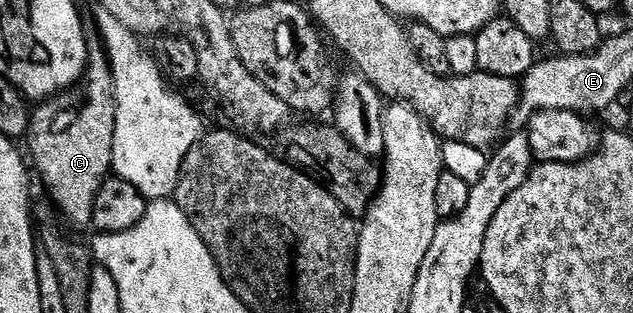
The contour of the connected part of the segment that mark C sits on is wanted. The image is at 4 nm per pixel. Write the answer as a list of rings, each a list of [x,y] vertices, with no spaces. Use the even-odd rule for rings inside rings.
[[[93,71],[87,72],[85,76],[81,78],[73,87],[67,88],[65,91],[41,102],[42,105],[39,109],[35,108],[33,110],[32,116],[30,118],[30,127],[26,131],[26,136],[24,138],[24,144],[30,148],[29,160],[32,162],[34,160],[33,168],[36,170],[38,168],[38,173],[42,176],[42,185],[46,188],[46,193],[48,196],[54,200],[54,205],[56,208],[62,212],[61,220],[65,222],[67,226],[75,225],[76,228],[82,229],[87,228],[90,225],[90,220],[92,219],[92,203],[96,203],[96,191],[100,191],[103,181],[107,177],[111,176],[113,163],[113,129],[114,120],[116,119],[116,109],[117,104],[114,102],[114,89],[113,89],[113,75],[109,71],[103,71],[103,73],[93,73]]]

